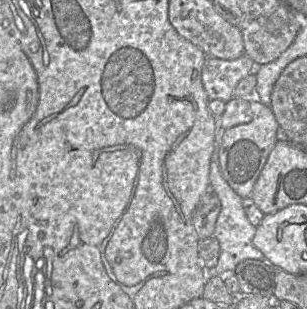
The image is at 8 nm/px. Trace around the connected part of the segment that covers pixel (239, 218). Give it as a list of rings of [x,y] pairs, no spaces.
[[[217,124],[214,149],[210,162],[210,190],[212,190],[221,202],[221,209],[218,215],[213,237],[216,237],[220,244],[220,255],[218,262],[213,270],[209,270],[209,274],[222,275],[227,271],[234,271],[236,266],[246,259],[255,259],[265,261],[264,254],[253,245],[253,238],[256,233],[256,226],[250,223],[242,205],[242,198],[229,186],[224,178],[220,164],[219,152],[222,141],[222,134],[225,129]]]

